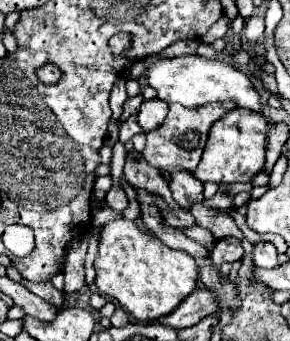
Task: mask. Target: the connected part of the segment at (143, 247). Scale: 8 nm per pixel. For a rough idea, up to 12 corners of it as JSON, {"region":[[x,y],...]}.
{"region":[[110,221],[96,287],[138,323],[170,315],[198,267],[136,227]]}

